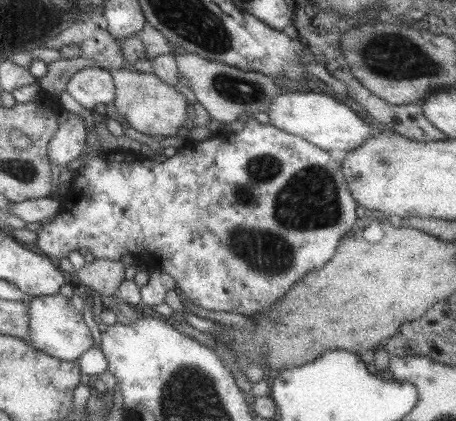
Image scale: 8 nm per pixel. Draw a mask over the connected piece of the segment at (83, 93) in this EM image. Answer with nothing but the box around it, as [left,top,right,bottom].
[65,65,115,110]

